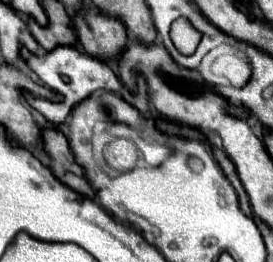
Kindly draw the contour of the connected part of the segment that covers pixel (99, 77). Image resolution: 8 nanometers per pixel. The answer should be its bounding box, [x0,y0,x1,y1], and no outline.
[24,45,150,127]

